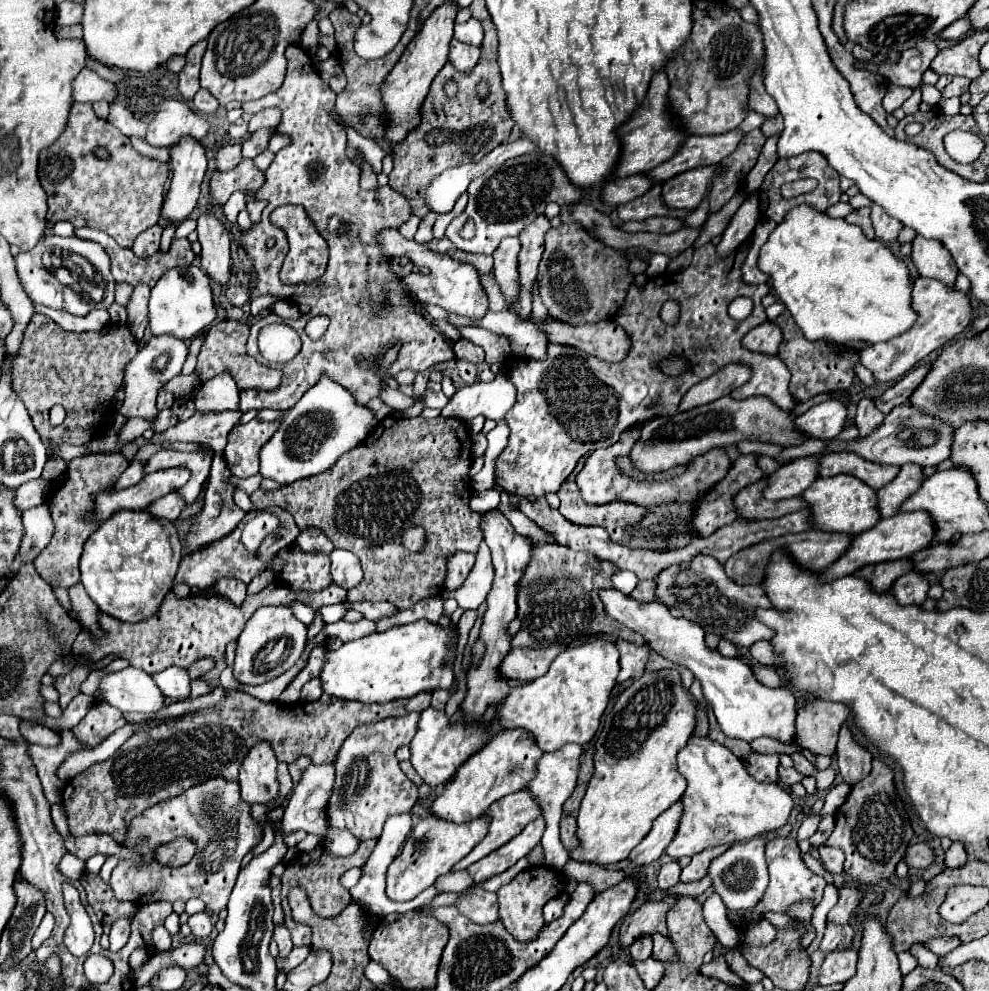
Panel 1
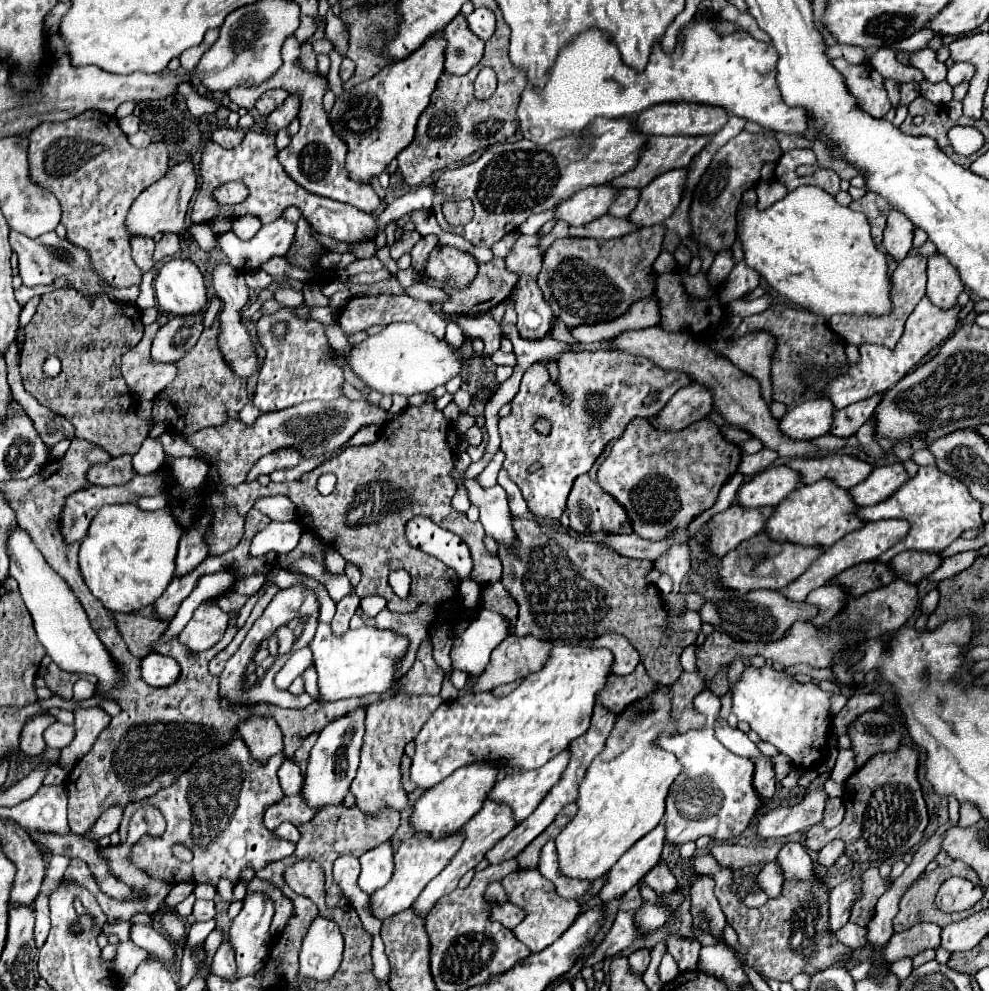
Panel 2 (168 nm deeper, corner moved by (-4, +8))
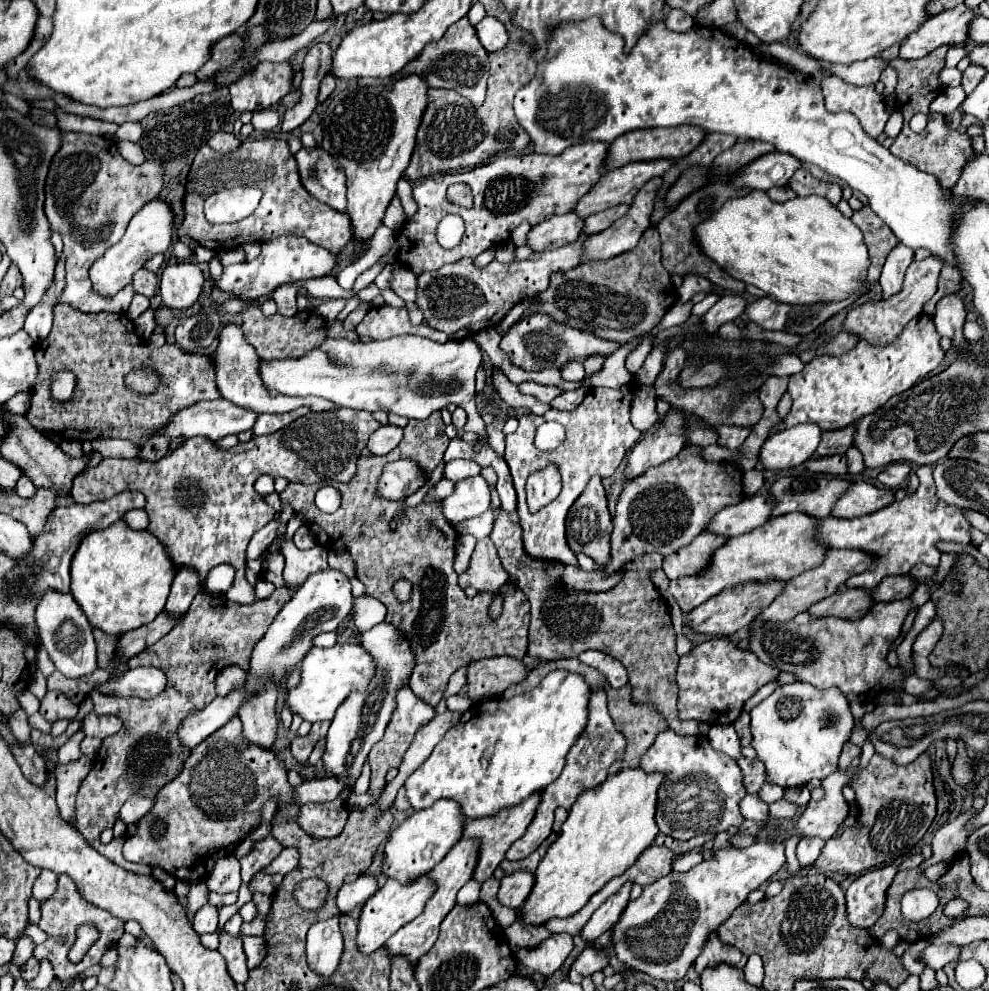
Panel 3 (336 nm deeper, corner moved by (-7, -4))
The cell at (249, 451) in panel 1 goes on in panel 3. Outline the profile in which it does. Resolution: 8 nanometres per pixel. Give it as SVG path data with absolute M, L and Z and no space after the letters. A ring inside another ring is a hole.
M335 407L325 413L309 413L273 435L253 437L231 449L217 449L213 441L193 437L157 463L103 459L99 465L77 475L71 495L77 503L87 505L111 499L121 491L139 489L147 499L147 531L165 545L175 569L195 569L203 585L209 569L229 563L235 567L235 579L225 595L235 603L249 605L255 601L255 593L245 579L245 549L251 537L273 521L273 509L265 501L257 501L257 493L253 491L257 477L287 477L291 483L305 485L349 483L357 471L357 459L367 439L379 427L369 411ZM187 483L191 483L191 487Z

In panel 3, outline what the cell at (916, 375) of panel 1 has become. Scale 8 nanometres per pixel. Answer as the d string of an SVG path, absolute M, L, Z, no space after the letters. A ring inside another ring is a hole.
M853 425L845 427L845 431L831 431L831 433L825 431L821 435L821 443L819 443L819 447L817 447L817 451L813 453L811 459L845 453L853 445L853 433L855 433Z

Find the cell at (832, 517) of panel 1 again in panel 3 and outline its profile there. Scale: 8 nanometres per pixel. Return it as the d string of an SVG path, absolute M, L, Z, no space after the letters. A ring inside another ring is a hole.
M789 513L781 517L771 517L765 525L757 527L751 533L741 537L731 537L729 543L715 549L709 559L709 565L701 571L701 575L685 575L673 579L669 583L669 593L679 603L681 611L693 611L707 599L719 595L725 589L745 585L751 581L769 583L769 581L789 581L795 575L801 575L807 569L817 567L817 563L825 557L827 549L823 549L813 539L813 529L817 519L805 513Z

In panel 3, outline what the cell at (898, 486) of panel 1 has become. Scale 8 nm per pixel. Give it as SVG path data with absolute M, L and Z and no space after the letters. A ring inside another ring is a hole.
M853 483L833 505L831 515L841 519L861 517L887 507L893 501L893 491L887 487L875 487L871 483Z

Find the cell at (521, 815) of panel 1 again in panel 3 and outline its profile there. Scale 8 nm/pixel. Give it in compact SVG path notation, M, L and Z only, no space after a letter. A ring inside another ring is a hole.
M463 839L459 843L455 843L449 853L445 855L445 859L433 867L433 871L429 873L429 879L435 883L435 891L429 897L429 901L425 903L425 909L419 917L415 917L411 923L407 923L405 927L401 927L401 931L397 931L387 943L387 955L395 957L395 955L405 955L409 959L409 963L417 963L421 959L421 955L425 955L433 943L437 941L439 935L439 925L445 919L445 915L451 911L451 907L455 905L455 895L457 891L471 879L473 873L473 863L477 863L477 843L473 843L473 839Z

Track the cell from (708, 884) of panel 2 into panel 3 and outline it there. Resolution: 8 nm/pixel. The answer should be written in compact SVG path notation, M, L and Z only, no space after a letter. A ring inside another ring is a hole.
M713 933L709 937L709 943L705 945L705 951L697 957L695 961L695 971L697 975L703 973L703 969L707 967L717 967L719 963L727 963L731 967L737 967L737 969L743 969L745 963L747 963L747 957L741 955L741 951L737 951L735 947L725 947L717 935Z

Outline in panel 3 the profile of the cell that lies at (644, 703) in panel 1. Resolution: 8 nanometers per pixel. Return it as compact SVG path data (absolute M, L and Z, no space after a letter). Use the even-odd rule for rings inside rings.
M623 769L607 777L593 791L581 793L563 823L561 835L535 869L533 889L517 911L517 919L525 925L539 927L555 917L571 917L607 881L627 871L659 833L655 825L655 803L661 779L661 773Z

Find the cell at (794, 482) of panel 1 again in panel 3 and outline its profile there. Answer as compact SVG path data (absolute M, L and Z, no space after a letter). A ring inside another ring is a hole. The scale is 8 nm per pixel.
M751 495L745 497L741 503L721 509L707 525L707 531L713 535L725 535L725 537L737 537L743 533L753 531L755 527L763 525L773 509L773 497L771 495Z

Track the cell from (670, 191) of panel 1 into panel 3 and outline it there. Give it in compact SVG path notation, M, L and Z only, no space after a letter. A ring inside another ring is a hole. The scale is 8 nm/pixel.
M659 177L649 179L649 181L647 181L639 191L637 191L637 195L635 195L635 199L633 199L633 203L631 203L629 211L627 211L621 219L617 219L617 221L613 223L613 227L607 227L605 231L601 231L601 233L595 233L595 235L589 235L589 237L587 237L587 239L585 239L585 243L583 243L581 263L589 263L589 261L607 261L607 259L613 259L613 257L617 257L617 255L621 255L621 253L625 253L625 251L633 249L633 247L639 243L639 239L641 239L643 231L645 231L647 227L651 227L649 215L651 215L653 199L655 199L655 193L657 193L659 185L661 185L661 179L659 179Z

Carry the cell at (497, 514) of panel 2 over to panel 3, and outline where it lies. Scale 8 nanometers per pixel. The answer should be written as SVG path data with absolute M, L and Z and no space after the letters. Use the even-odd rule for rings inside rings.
M469 477L455 483L453 495L445 497L441 501L443 515L451 525L461 523L467 517L477 517L489 509L489 485L487 481L479 477Z

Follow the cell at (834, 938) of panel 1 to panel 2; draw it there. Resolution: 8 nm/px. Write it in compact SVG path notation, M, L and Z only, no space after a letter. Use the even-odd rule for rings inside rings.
M852 877L852 879L846 879L844 883L840 883L838 887L834 887L830 891L830 897L828 897L828 911L830 911L828 927L832 931L838 931L848 923L850 907L854 903L854 899L858 897L858 883L860 883L860 877Z

